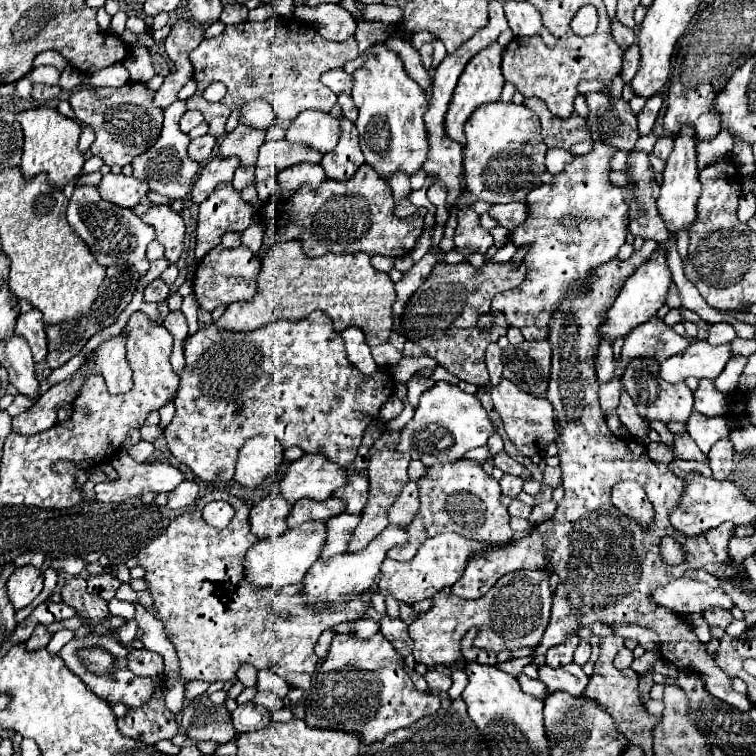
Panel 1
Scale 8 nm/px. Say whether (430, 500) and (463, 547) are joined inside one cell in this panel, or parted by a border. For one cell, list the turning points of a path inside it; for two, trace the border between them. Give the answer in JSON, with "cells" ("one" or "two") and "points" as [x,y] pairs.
{"cells":"two","points":[[443,533],[457,533],[463,535],[465,538],[496,542],[501,543],[502,545]]}

